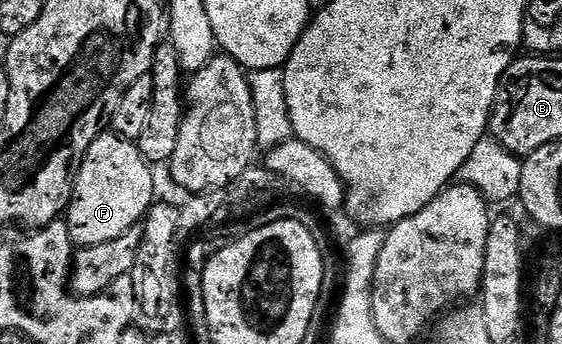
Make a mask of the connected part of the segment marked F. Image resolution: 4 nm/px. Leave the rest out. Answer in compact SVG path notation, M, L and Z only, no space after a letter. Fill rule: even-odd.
M111 133L100 134L90 149L86 149L86 157L72 187L72 201L68 204L66 222L73 244L77 248L103 245L137 226L157 198L152 171L153 168L144 160L139 146L133 140Z

